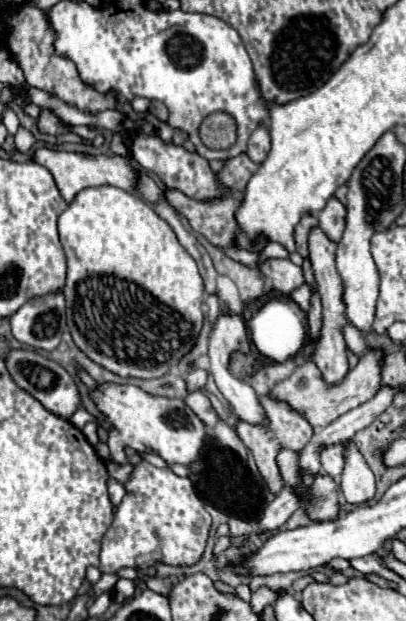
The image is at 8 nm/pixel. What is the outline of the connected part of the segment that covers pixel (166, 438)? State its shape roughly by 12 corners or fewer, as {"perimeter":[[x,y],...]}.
{"perimeter":[[138,386],[90,390],[114,426],[114,462],[124,448],[188,466],[206,430],[182,398]]}

